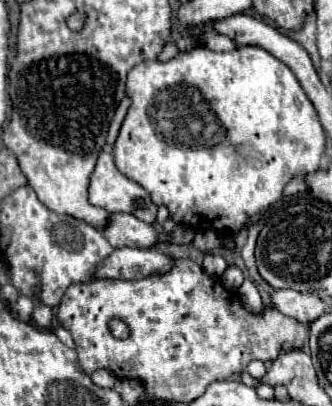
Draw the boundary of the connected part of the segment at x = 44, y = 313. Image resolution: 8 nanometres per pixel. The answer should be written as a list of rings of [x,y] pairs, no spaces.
[[[38,303],[36,309],[34,309],[34,313],[32,313],[32,319],[34,319],[34,323],[38,327],[48,329],[50,327],[50,319],[52,319],[52,309],[48,305],[44,305],[44,303]]]

